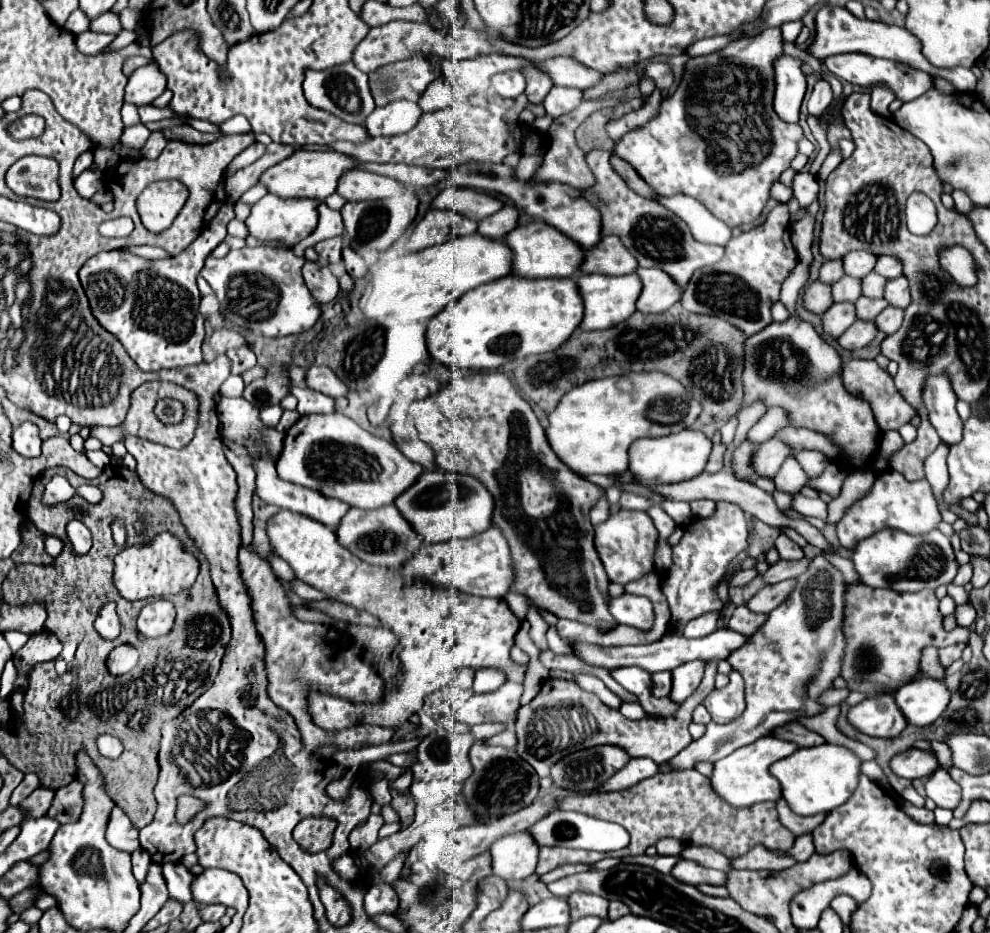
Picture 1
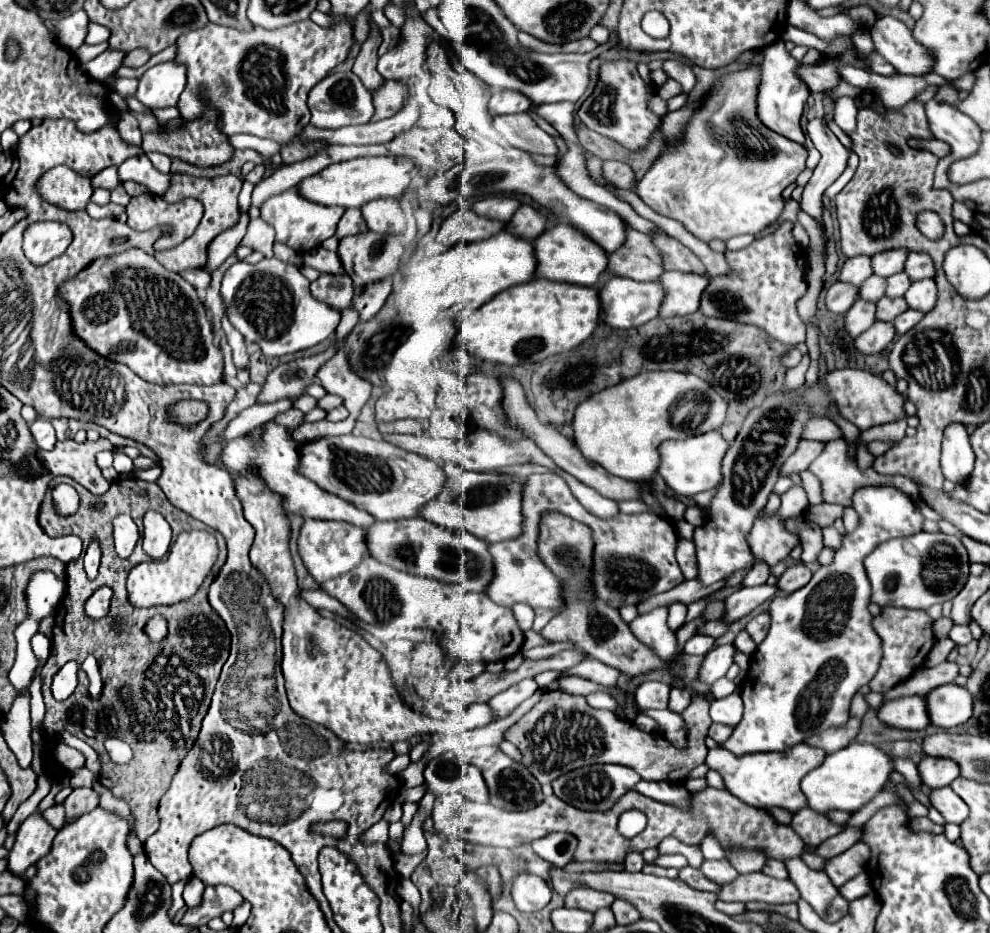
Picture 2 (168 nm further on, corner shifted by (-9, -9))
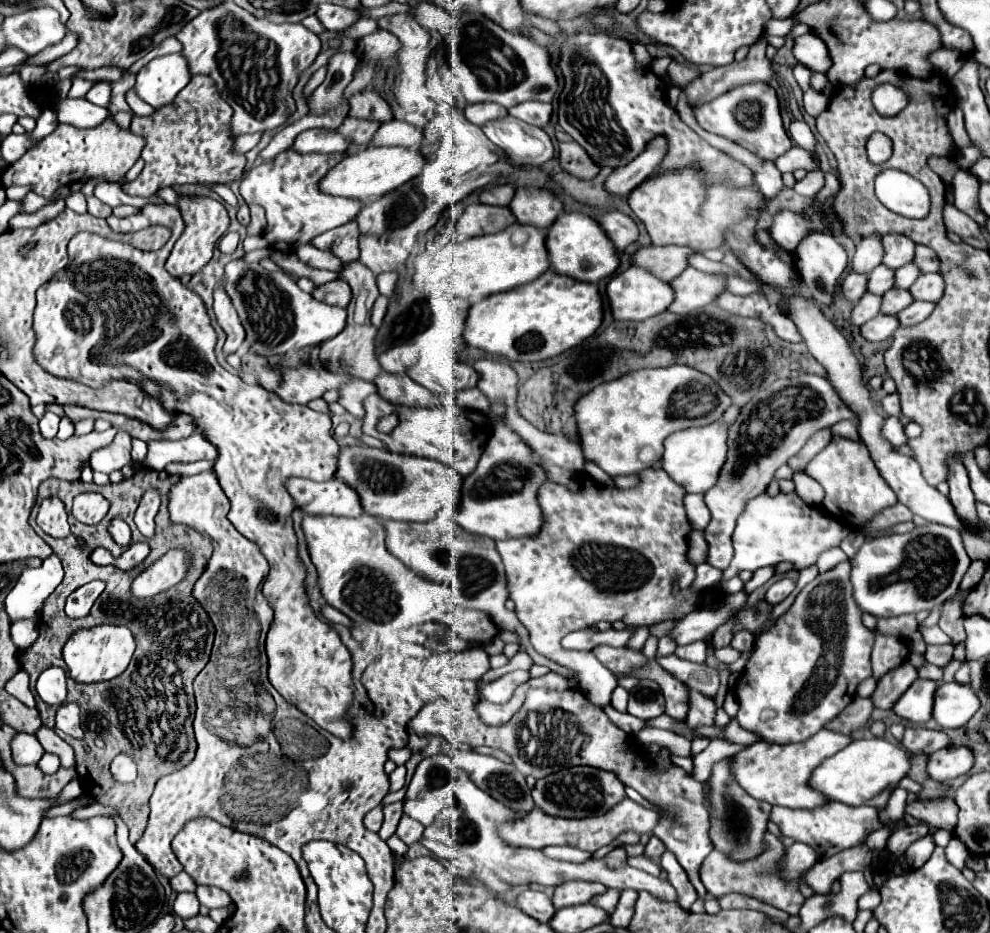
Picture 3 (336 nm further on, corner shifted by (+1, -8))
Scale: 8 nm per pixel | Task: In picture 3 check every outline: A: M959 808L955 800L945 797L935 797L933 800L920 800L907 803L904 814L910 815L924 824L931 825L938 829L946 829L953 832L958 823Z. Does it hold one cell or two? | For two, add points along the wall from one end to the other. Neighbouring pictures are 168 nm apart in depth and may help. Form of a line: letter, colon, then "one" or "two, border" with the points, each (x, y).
A: one

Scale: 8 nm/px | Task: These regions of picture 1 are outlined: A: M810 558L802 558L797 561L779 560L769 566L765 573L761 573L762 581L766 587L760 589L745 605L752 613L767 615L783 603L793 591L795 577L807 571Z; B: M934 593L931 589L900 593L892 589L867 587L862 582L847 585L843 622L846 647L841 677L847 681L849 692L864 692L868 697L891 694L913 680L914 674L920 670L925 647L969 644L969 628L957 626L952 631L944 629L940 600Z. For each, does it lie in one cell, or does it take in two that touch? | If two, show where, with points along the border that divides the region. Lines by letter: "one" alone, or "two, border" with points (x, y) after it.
A: two, border (794, 579), (787, 578), (774, 584), (766, 585)
B: one

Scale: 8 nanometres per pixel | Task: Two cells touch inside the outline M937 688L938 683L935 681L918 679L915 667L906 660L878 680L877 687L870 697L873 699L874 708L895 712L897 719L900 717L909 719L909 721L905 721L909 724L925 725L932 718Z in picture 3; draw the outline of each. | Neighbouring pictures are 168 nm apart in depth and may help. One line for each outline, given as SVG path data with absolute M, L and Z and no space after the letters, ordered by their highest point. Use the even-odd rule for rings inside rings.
M908 660L899 667L883 675L878 680L877 687L871 695L874 708L892 711L896 701L909 689L918 678L917 671Z
M916 679L909 689L895 702L892 712L897 719L909 719L905 721L913 725L925 725L932 718L935 690L938 683L928 679Z

